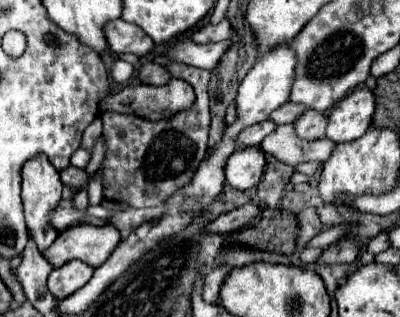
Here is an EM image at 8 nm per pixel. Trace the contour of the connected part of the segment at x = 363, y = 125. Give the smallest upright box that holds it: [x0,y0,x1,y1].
[326,88,376,142]

